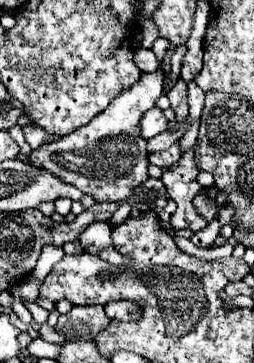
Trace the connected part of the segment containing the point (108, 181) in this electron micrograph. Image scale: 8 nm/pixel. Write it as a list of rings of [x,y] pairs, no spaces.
[[[162,65],[152,73],[142,73],[130,89],[118,95],[110,107],[96,115],[88,125],[74,129],[54,143],[38,147],[38,151],[34,149],[26,161],[50,169],[50,173],[78,187],[82,193],[92,195],[96,201],[128,199],[134,189],[148,179],[148,141],[140,135],[140,119],[148,109],[156,107],[156,99],[164,93],[164,79],[166,71]]]

